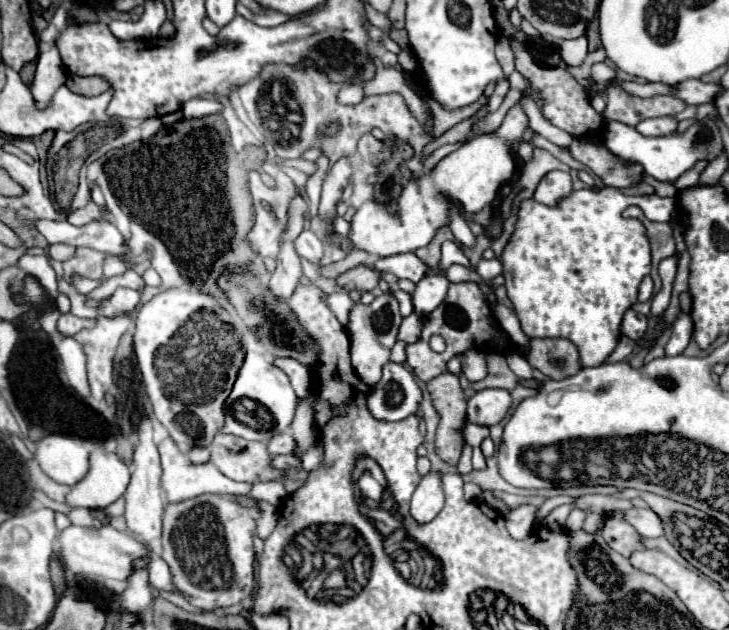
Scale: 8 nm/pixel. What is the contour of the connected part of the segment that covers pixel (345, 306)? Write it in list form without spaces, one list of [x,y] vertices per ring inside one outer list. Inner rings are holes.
[[[340,290],[340,292],[336,292],[336,294],[330,294],[330,296],[326,298],[326,304],[328,304],[328,308],[336,314],[336,318],[338,318],[342,324],[348,322],[348,312],[350,312],[350,308],[354,306],[354,302],[352,302],[352,298],[350,298],[344,290]]]

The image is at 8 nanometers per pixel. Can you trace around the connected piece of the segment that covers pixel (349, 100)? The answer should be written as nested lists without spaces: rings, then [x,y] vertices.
[[[348,84],[338,94],[340,104],[358,104],[362,98],[364,98],[364,88],[360,84]]]

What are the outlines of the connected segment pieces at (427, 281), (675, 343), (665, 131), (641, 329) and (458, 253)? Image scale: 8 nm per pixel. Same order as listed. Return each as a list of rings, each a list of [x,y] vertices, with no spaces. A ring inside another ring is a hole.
[[[432,274],[432,276],[424,276],[418,284],[416,284],[416,292],[412,296],[412,304],[414,304],[414,312],[418,316],[426,316],[432,310],[436,310],[448,292],[450,280],[444,274]]]
[[[680,314],[672,326],[674,326],[672,338],[670,338],[670,342],[666,344],[666,354],[668,354],[668,356],[682,354],[684,348],[688,346],[690,334],[692,334],[692,322],[690,322],[690,316],[688,316],[688,314]]]
[[[660,116],[660,118],[642,120],[636,126],[636,130],[642,136],[668,136],[668,134],[676,132],[676,126],[678,126],[678,120],[674,116]]]
[[[630,308],[627,310],[621,322],[621,335],[626,336],[632,340],[639,341],[645,334],[648,327],[648,317],[637,314]]]
[[[445,241],[441,247],[441,261],[440,261],[440,270],[446,270],[450,264],[464,264],[468,266],[468,258],[464,256],[462,248],[456,246],[455,241]]]

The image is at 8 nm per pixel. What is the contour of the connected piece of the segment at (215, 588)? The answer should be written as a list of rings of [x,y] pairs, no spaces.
[[[214,494],[168,504],[164,512],[162,558],[168,562],[176,588],[200,610],[240,604],[254,590],[254,530],[256,520],[248,508]]]

